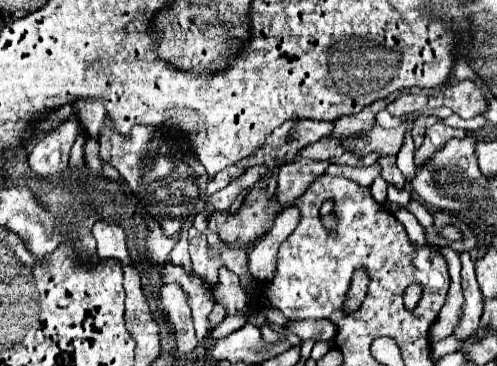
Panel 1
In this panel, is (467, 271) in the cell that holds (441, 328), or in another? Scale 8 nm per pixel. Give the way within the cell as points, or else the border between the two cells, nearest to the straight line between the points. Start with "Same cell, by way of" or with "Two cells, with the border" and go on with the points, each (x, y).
Two cells, with the border (452, 336), (453, 331), (456, 329), (456, 326), (460, 323), (461, 307), (464, 303), (464, 295), (463, 290), (461, 289), (461, 285)

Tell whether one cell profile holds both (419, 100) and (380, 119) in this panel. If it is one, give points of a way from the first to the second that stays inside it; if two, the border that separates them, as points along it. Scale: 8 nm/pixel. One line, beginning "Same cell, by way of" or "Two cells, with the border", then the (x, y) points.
Two cells, with the border (386, 109), (387, 111), (389, 111), (389, 113), (391, 113), (393, 117), (403, 117), (404, 115), (407, 115)

